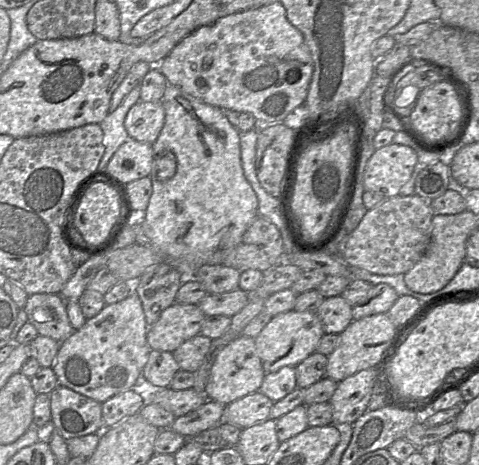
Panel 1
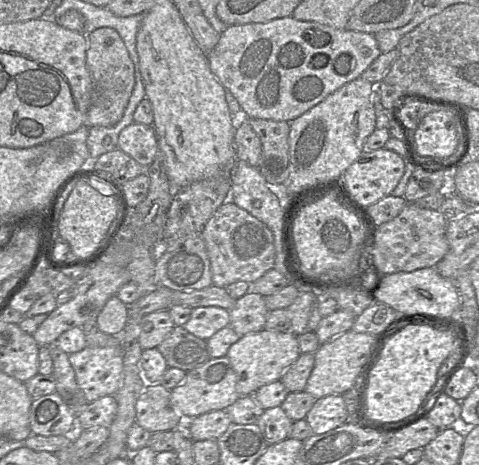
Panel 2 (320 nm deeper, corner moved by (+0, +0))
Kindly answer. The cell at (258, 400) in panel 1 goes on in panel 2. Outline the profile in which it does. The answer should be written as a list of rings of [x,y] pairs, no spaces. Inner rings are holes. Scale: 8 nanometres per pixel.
[[[218,410],[192,418],[184,425],[184,430],[192,441],[217,440],[231,424],[227,412]]]

